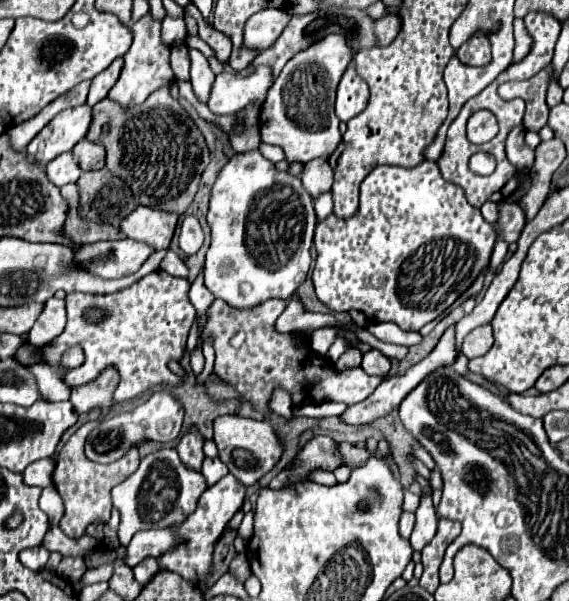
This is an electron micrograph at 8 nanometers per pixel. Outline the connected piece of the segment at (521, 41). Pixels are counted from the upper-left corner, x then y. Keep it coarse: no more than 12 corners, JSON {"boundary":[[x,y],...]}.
{"boundary":[[515,18],[513,62],[521,62],[533,44],[523,20]]}

